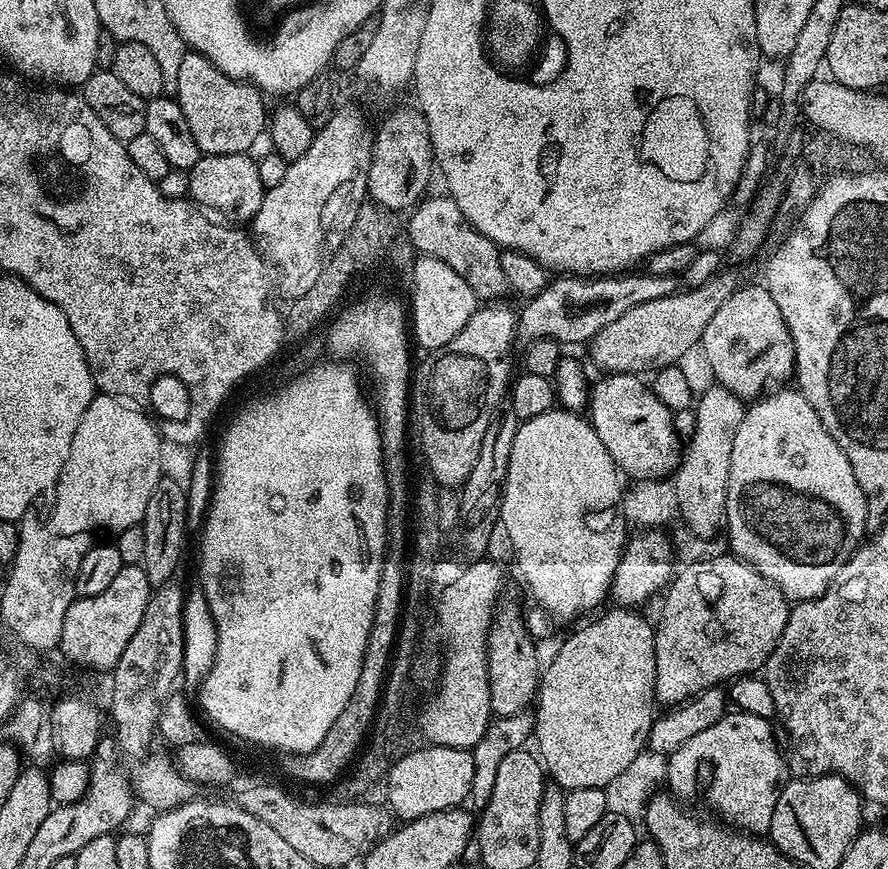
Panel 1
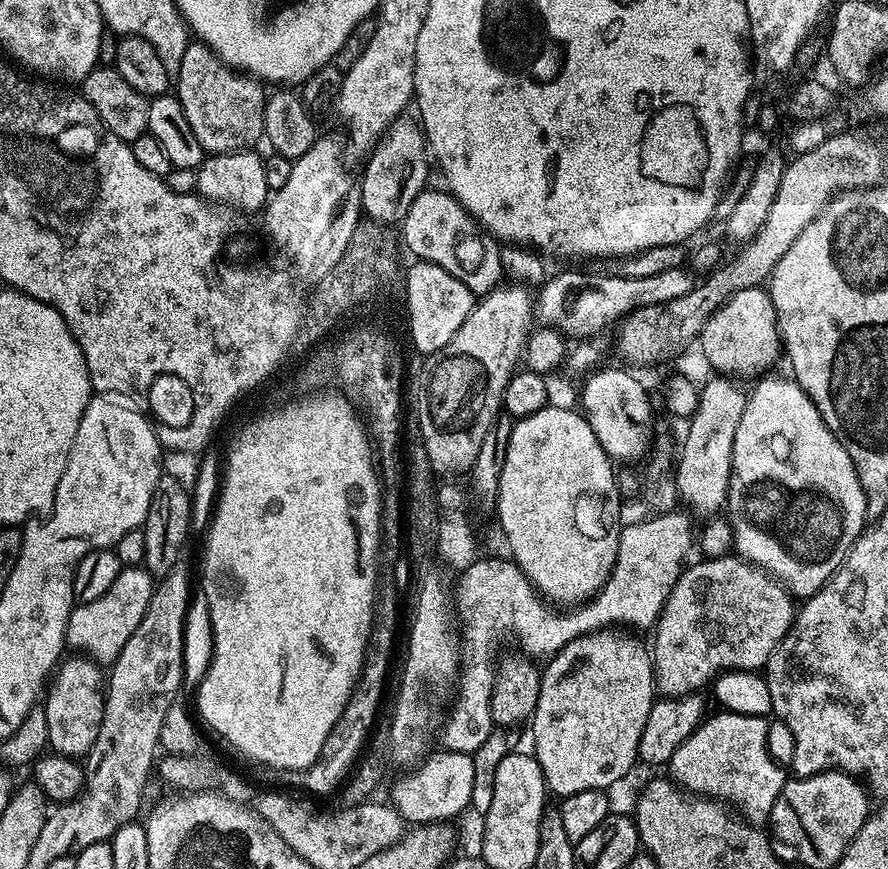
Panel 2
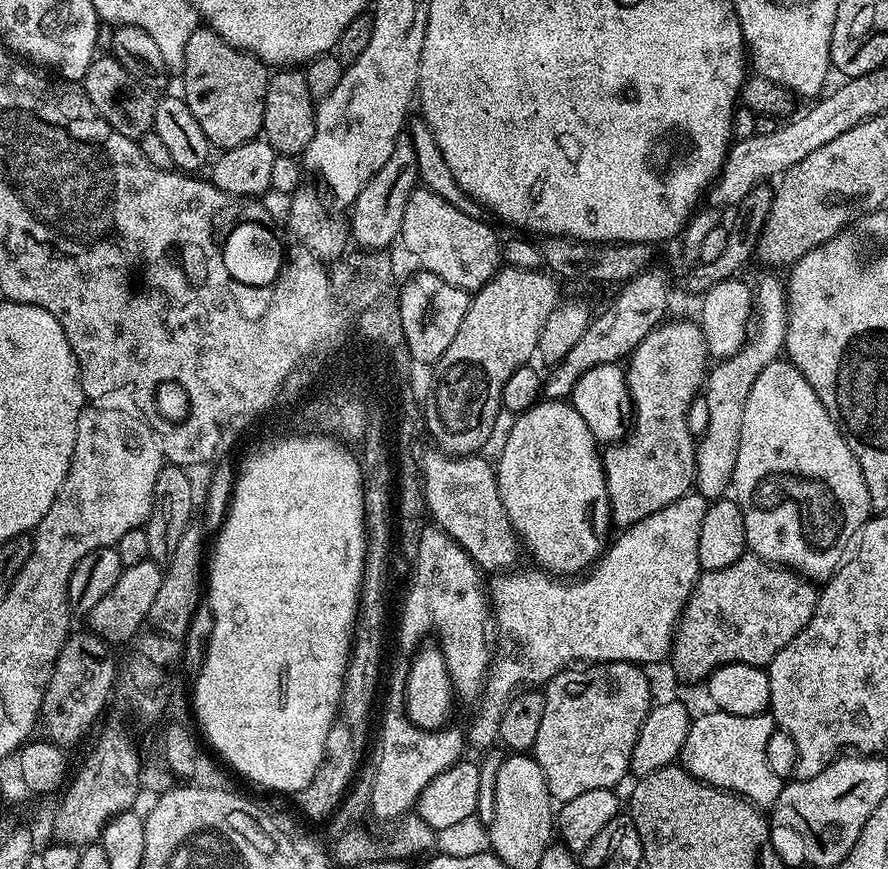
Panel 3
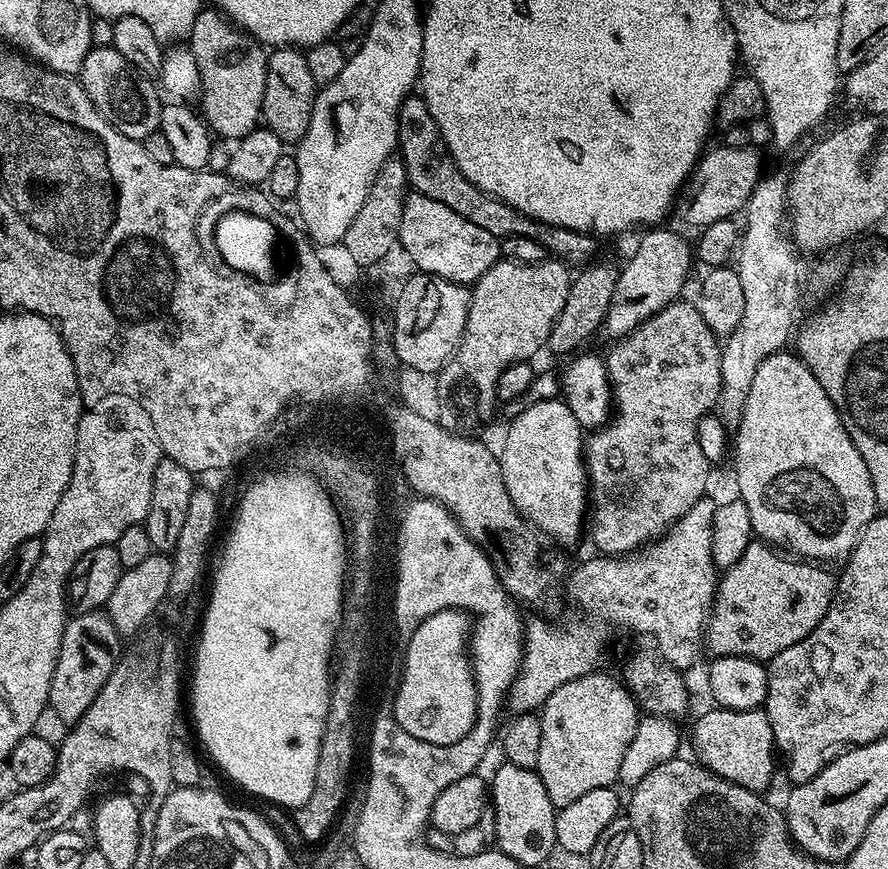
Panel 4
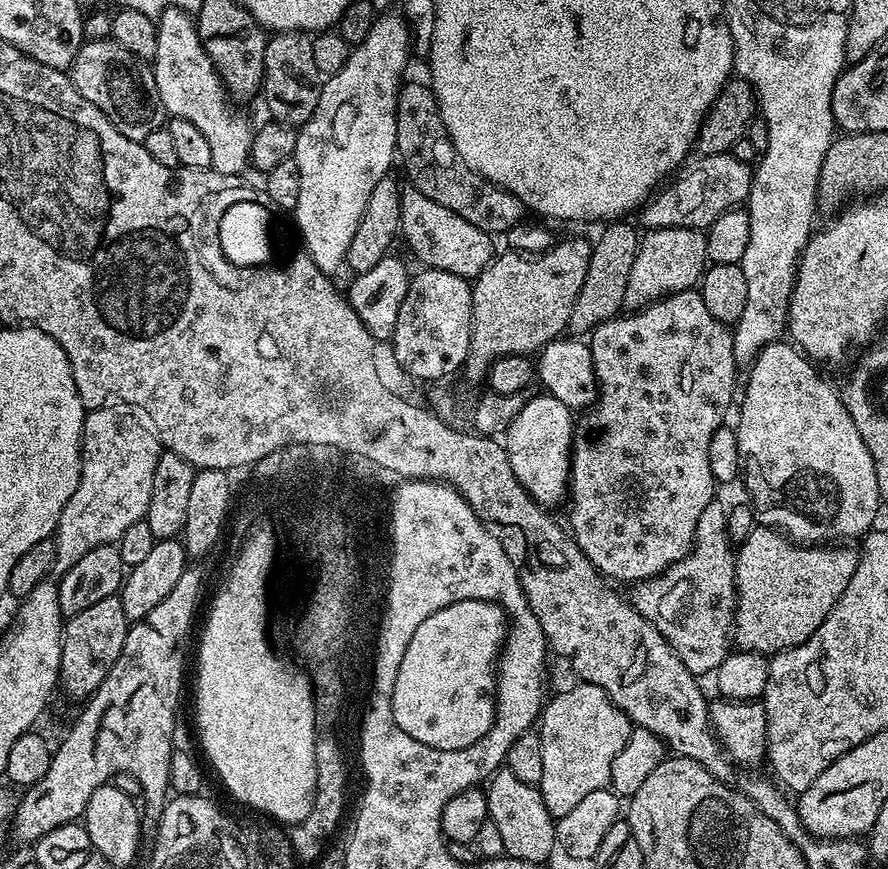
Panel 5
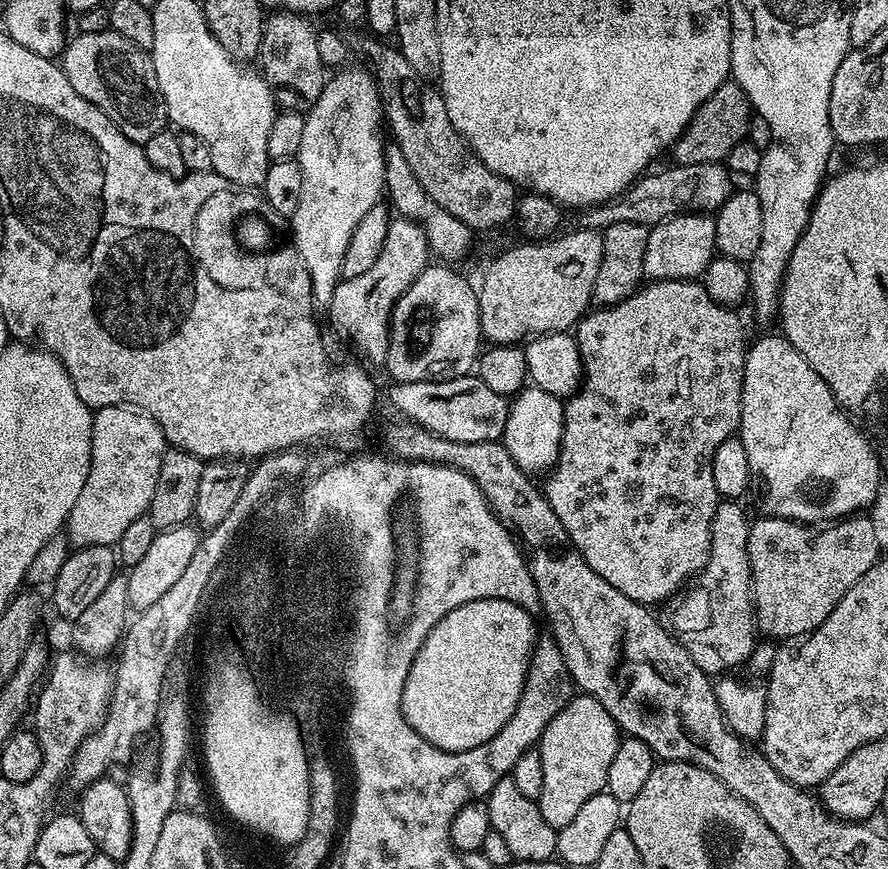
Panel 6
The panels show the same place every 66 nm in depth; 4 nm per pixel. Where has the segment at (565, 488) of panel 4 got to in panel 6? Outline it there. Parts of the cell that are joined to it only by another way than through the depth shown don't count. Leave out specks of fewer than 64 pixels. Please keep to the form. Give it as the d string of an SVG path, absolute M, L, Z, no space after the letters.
M526 386L517 392L511 401L512 409L506 418L506 430L502 437L504 449L514 458L518 467L526 473L541 474L547 473L556 465L556 459L560 453L560 443L562 442L562 430L564 429L564 406L565 401L554 394L546 394L546 390L535 386Z

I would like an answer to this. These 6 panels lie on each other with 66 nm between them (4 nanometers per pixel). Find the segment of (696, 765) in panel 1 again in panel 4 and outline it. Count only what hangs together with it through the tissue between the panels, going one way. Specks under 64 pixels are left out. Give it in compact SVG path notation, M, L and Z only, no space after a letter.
M710 707L692 728L695 759L715 776L734 782L751 792L763 793L772 780L772 752L777 751L776 739L770 730L770 718L760 708L748 710Z

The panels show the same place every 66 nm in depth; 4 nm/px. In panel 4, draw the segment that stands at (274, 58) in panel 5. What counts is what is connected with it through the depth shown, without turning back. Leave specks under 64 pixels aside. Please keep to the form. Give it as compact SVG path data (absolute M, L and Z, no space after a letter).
M272 48L268 52L263 123L271 132L278 134L285 145L295 145L310 126L310 114L314 110L317 91L318 85L314 78L310 78L310 66L306 66L306 55L301 49Z

